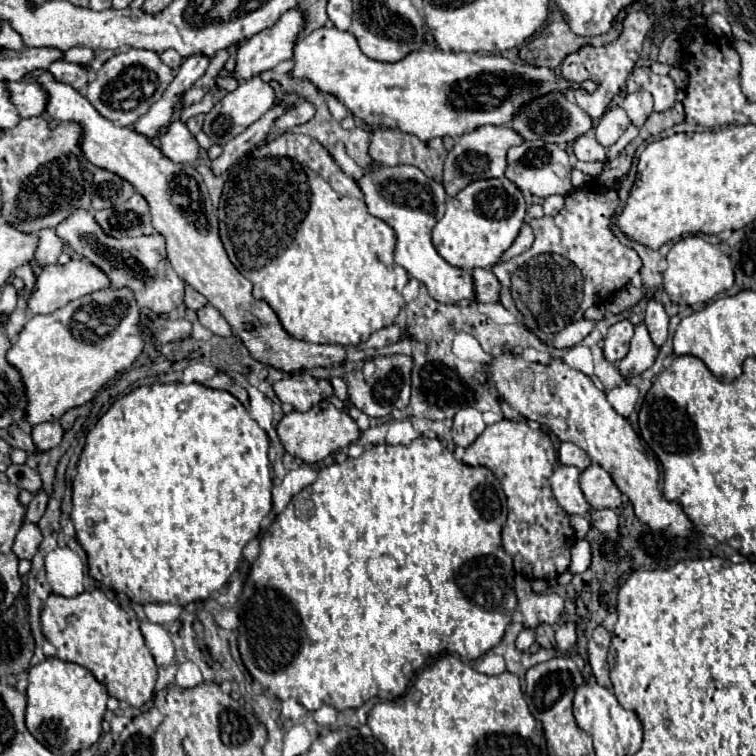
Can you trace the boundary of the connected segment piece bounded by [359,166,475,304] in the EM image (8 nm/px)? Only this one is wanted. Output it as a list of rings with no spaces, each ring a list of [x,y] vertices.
[[[373,166],[373,170],[359,180],[359,186],[365,194],[369,214],[387,222],[395,230],[397,236],[395,262],[403,266],[409,272],[409,276],[425,284],[429,296],[439,304],[457,304],[461,300],[475,302],[471,272],[455,268],[449,262],[445,262],[437,254],[431,242],[431,230],[445,214],[445,196],[447,196],[445,188],[413,166],[397,166],[397,168]]]

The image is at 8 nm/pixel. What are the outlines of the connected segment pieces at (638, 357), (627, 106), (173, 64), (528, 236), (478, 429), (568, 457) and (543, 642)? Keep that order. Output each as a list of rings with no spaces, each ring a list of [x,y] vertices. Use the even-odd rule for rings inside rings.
[[[639,322],[635,326],[635,336],[631,340],[631,346],[629,346],[629,352],[627,356],[619,362],[619,372],[623,374],[623,378],[631,378],[631,376],[637,376],[641,372],[645,372],[647,368],[653,366],[653,360],[657,356],[657,346],[653,344],[651,336],[649,336],[649,330],[643,322]]]
[[[635,92],[627,94],[619,106],[627,112],[631,124],[641,128],[653,112],[653,98],[649,96],[649,92]]]
[[[165,50],[165,52],[161,54],[161,60],[163,60],[169,68],[173,68],[173,70],[177,70],[177,68],[181,66],[181,62],[183,62],[181,54],[175,52],[175,50]]]
[[[525,222],[523,228],[521,228],[521,232],[519,232],[519,236],[517,236],[517,240],[515,240],[515,242],[511,244],[511,248],[501,256],[501,260],[503,260],[503,262],[509,262],[513,256],[517,256],[517,254],[529,250],[531,244],[533,244],[533,232],[531,232],[529,224]]]
[[[463,408],[461,412],[455,414],[453,418],[453,428],[451,436],[457,446],[467,448],[469,444],[475,442],[475,438],[485,430],[485,422],[481,418],[481,412],[475,408]]]
[[[563,442],[561,444],[561,448],[559,448],[559,462],[567,464],[567,466],[575,466],[579,470],[585,470],[587,466],[591,466],[589,456],[579,446],[575,446],[573,442]]]
[[[541,624],[537,630],[537,644],[541,648],[547,648],[547,650],[555,650],[555,636],[553,636],[553,626],[549,624]]]

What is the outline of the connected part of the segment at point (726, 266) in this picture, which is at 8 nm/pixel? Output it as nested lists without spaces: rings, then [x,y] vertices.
[[[687,236],[679,240],[667,254],[667,270],[663,272],[663,292],[675,304],[705,304],[713,300],[717,294],[729,290],[733,286],[733,264],[731,260],[719,250],[705,242],[701,236]]]

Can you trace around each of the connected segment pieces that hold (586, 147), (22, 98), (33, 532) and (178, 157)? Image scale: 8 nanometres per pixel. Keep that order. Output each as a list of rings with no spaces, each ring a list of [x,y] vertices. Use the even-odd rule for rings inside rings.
[[[591,134],[577,138],[573,144],[573,150],[575,150],[577,160],[583,160],[583,162],[595,162],[595,160],[603,162],[605,160],[605,148]]]
[[[9,82],[9,90],[13,92],[13,104],[23,118],[41,116],[47,108],[47,92],[39,82]]]
[[[25,522],[15,538],[15,544],[13,544],[13,552],[17,554],[17,558],[27,558],[31,560],[39,548],[43,540],[43,534],[39,530],[37,524],[31,524],[31,522]]]
[[[181,120],[171,122],[167,132],[161,136],[161,150],[173,162],[183,162],[183,164],[193,164],[201,152],[195,136]]]

